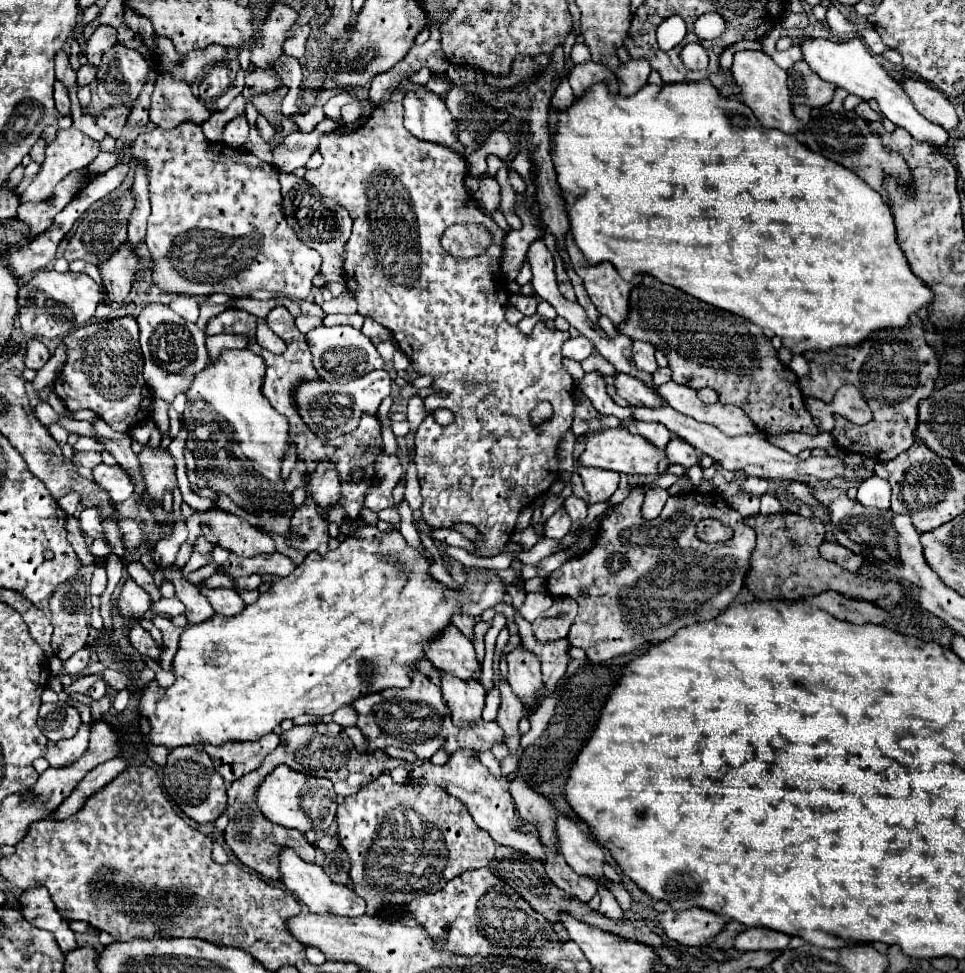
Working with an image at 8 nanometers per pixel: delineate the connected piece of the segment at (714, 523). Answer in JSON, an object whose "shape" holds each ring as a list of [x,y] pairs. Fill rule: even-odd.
{"shape":[[[701,520],[697,524],[697,538],[703,542],[719,542],[731,538],[731,528],[723,526],[719,520]]]}

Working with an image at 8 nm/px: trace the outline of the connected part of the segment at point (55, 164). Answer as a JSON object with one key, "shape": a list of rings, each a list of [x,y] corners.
{"shape":[[[59,128],[57,134],[55,134],[55,140],[51,144],[47,144],[47,150],[45,150],[45,160],[39,168],[39,174],[33,178],[33,182],[27,186],[27,190],[21,194],[21,204],[23,202],[39,202],[39,200],[45,200],[47,196],[53,194],[53,188],[59,180],[63,180],[69,172],[73,170],[81,170],[81,168],[87,168],[95,156],[99,154],[99,142],[91,140],[87,134],[79,132],[77,128],[69,128],[69,130],[63,130]]]}

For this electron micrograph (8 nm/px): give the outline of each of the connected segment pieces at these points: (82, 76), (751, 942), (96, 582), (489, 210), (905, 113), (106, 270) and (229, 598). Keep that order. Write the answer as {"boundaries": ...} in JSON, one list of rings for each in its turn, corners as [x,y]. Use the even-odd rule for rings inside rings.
{"boundaries":[[[[91,64],[81,66],[79,72],[77,72],[77,86],[87,86],[87,84],[91,84],[91,82],[95,80],[95,74],[97,74],[95,66],[91,66]]],[[[747,928],[743,934],[735,940],[737,952],[749,952],[749,950],[783,950],[789,944],[789,936],[767,930],[767,928]]],[[[99,557],[99,561],[94,564],[95,569],[89,589],[91,595],[101,595],[107,587],[107,574],[102,564],[103,561],[104,559]]],[[[483,174],[479,190],[473,194],[473,198],[479,202],[479,210],[483,210],[483,214],[491,216],[499,208],[499,202],[501,202],[497,180],[487,176],[487,174]]],[[[821,38],[819,40],[809,40],[809,42],[803,44],[803,60],[823,80],[833,82],[835,86],[847,90],[849,94],[859,96],[861,100],[877,100],[877,104],[883,110],[885,118],[889,118],[895,126],[905,128],[917,142],[927,142],[927,144],[931,144],[935,148],[945,148],[947,146],[949,134],[941,126],[937,126],[933,122],[927,122],[927,118],[923,118],[915,110],[915,104],[901,90],[901,84],[895,78],[891,78],[881,68],[881,64],[865,48],[861,38],[853,38],[853,40],[841,42],[841,44],[835,44],[835,42],[829,42],[829,40],[821,40]]],[[[127,242],[119,248],[107,262],[99,264],[99,272],[107,290],[107,298],[111,302],[123,302],[131,292],[137,280],[143,280],[147,274],[149,262],[145,262],[137,250],[133,250]]],[[[203,584],[199,586],[201,592],[205,592],[205,598],[211,602],[213,610],[221,616],[235,616],[245,608],[245,602],[235,590],[227,588],[205,588]]]]}

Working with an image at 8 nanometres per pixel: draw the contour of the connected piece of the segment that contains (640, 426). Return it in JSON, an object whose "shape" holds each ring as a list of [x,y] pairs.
{"shape":[[[631,420],[629,428],[627,428],[631,434],[639,434],[643,438],[647,438],[653,446],[665,450],[665,446],[669,444],[671,440],[671,432],[659,424],[659,422],[639,422],[639,420]]]}

